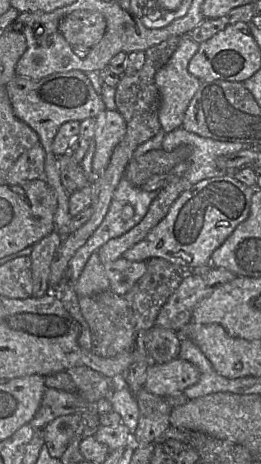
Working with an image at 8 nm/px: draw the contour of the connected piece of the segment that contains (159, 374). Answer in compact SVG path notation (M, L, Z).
M181 358L164 364L152 364L146 372L144 388L157 396L166 397L184 392L200 380L199 369Z

